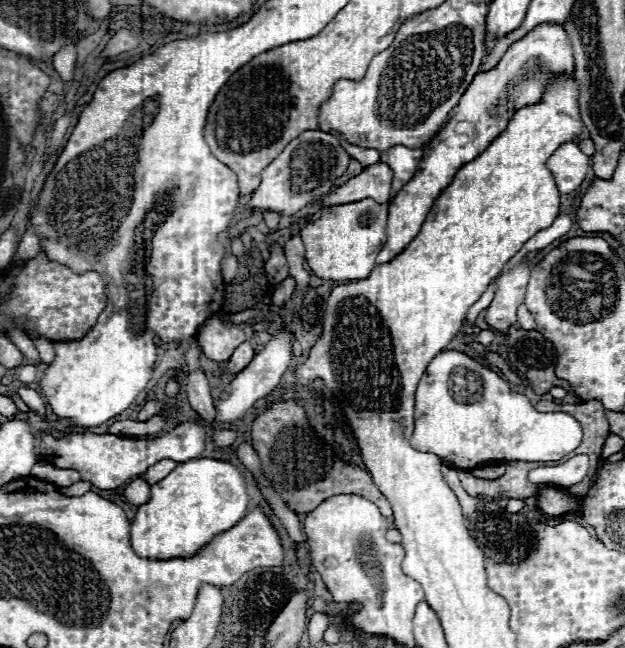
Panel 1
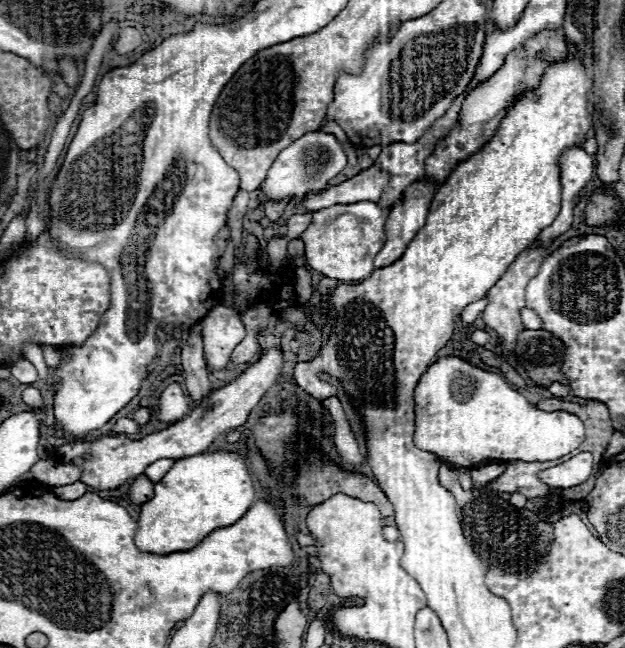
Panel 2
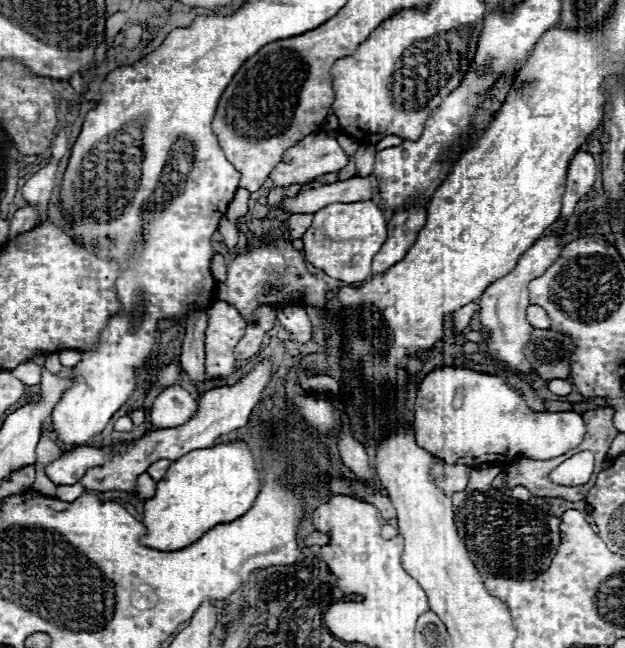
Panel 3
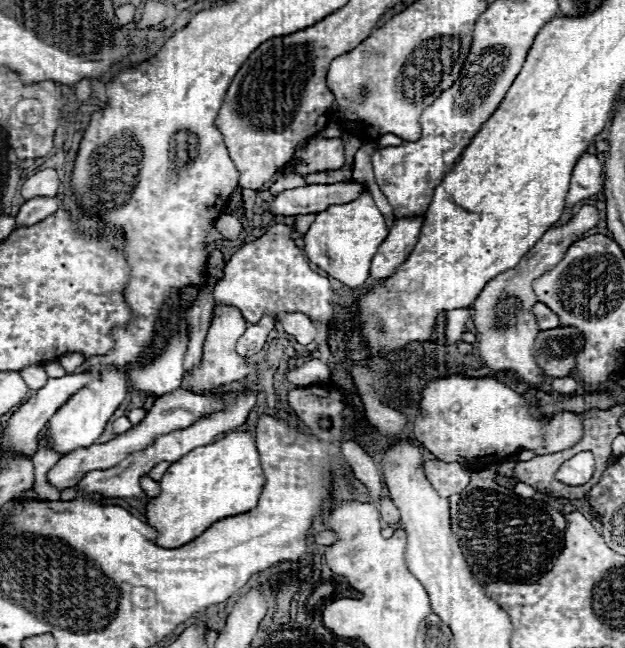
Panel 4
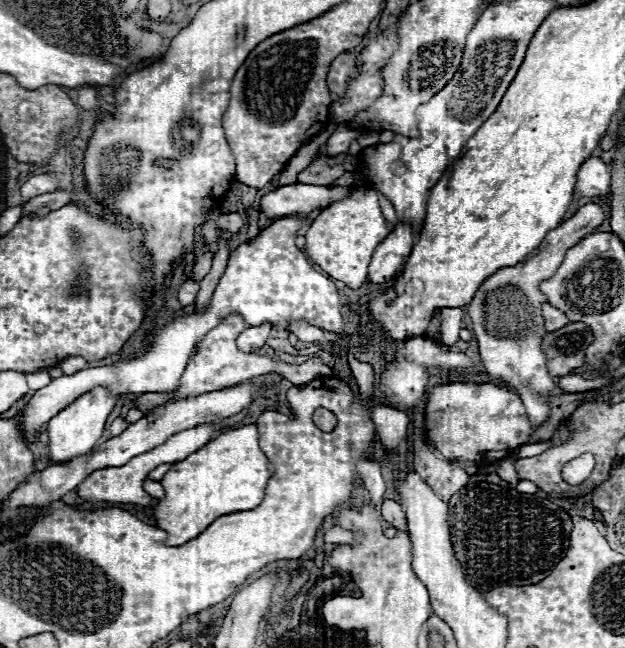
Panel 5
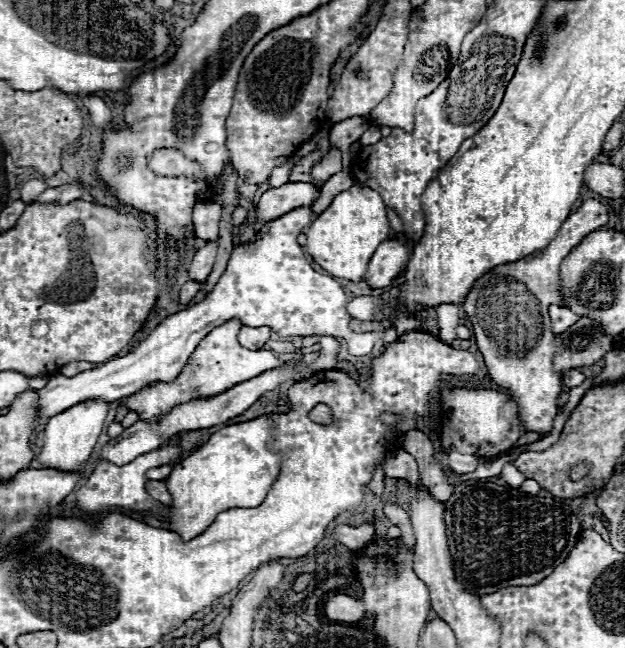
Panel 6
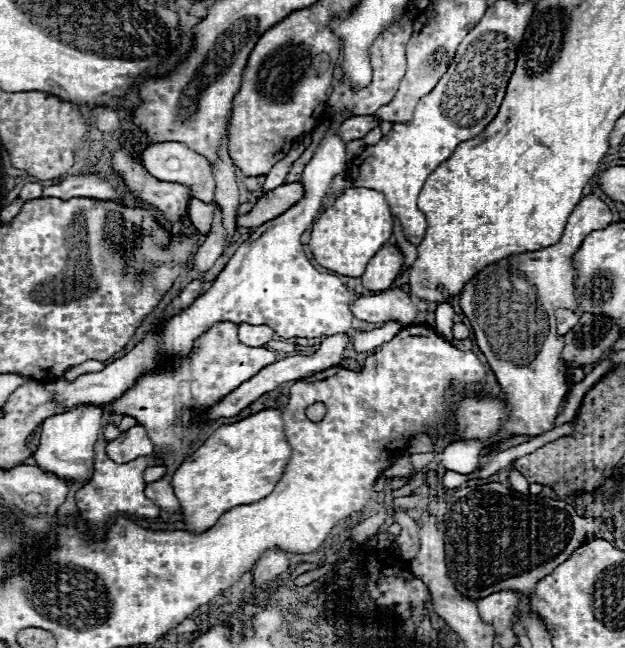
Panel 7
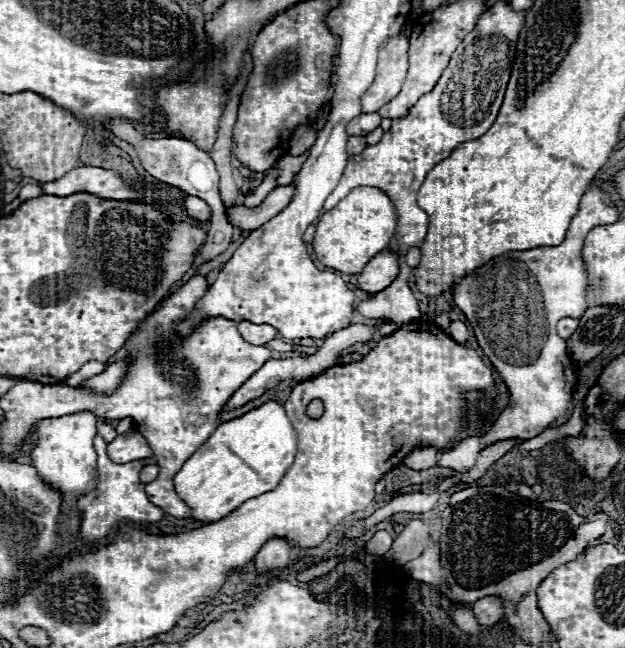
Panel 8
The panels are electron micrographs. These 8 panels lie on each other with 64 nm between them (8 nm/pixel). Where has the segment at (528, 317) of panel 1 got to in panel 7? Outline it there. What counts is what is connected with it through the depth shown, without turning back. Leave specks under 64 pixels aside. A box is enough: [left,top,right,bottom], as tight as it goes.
[556,310,578,336]

